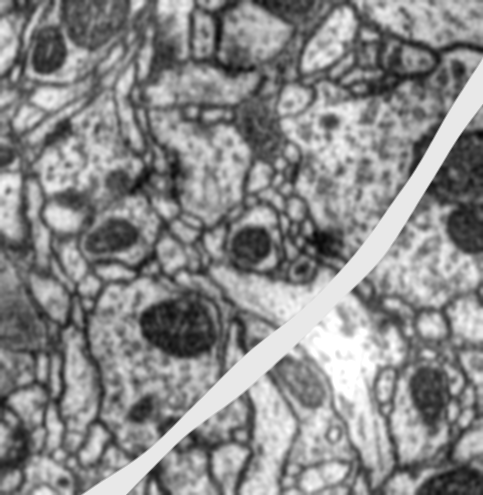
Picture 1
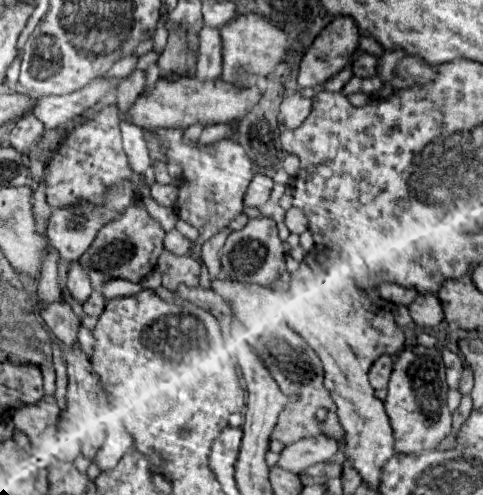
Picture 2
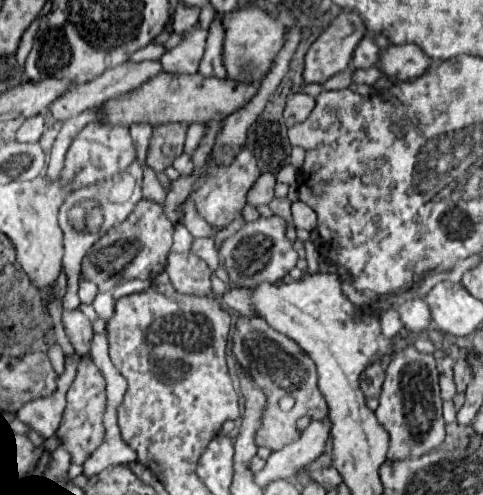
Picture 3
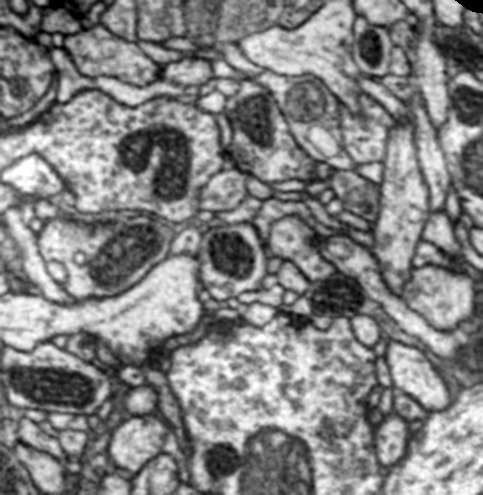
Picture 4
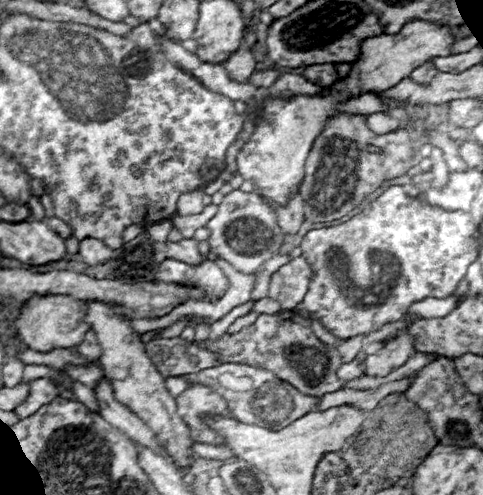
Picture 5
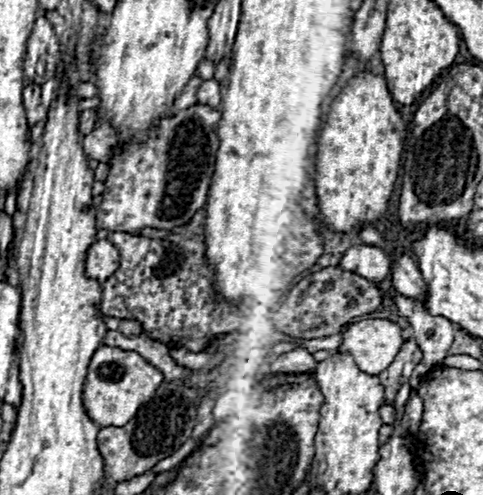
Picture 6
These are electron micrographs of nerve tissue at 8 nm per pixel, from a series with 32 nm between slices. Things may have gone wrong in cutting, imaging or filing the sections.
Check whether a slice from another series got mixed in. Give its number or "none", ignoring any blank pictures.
6

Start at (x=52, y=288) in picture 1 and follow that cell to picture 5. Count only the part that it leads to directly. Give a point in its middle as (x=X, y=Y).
(x=395, y=351)

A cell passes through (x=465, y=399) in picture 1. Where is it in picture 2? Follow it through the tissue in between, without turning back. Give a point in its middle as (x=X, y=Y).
(x=467, y=381)

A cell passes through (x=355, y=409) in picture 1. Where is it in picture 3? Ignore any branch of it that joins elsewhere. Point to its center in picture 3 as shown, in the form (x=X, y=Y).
(x=340, y=338)

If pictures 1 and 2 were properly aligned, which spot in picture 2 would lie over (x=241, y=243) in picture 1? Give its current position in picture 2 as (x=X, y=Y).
(x=239, y=253)

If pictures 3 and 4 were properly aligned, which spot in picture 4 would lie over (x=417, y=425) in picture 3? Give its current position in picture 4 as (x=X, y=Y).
(x=31, y=382)

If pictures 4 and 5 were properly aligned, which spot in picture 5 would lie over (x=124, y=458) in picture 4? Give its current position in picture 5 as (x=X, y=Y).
(x=219, y=7)

